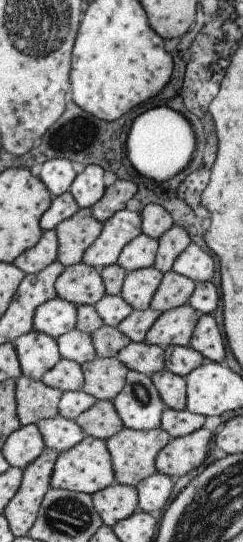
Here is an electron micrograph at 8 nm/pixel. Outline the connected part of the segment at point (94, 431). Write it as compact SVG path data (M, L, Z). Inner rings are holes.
M96 400L77 415L76 422L86 436L104 440L111 438L123 428L111 400Z

